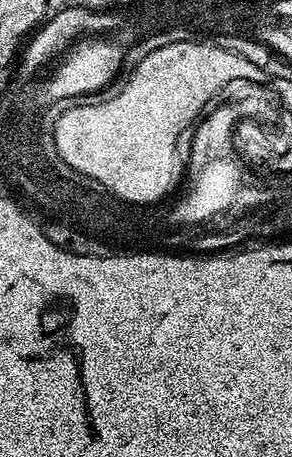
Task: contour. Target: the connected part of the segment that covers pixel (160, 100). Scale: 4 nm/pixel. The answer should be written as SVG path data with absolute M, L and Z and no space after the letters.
M211 41L177 42L158 48L132 70L125 78L125 87L114 98L73 106L58 116L57 123L54 121L51 126L58 154L71 168L93 177L110 190L120 191L127 199L140 204L157 202L165 190L175 189L181 178L181 133L202 117L206 107L231 80L245 77L256 84L264 83L265 74L255 63L252 57L236 54Z

